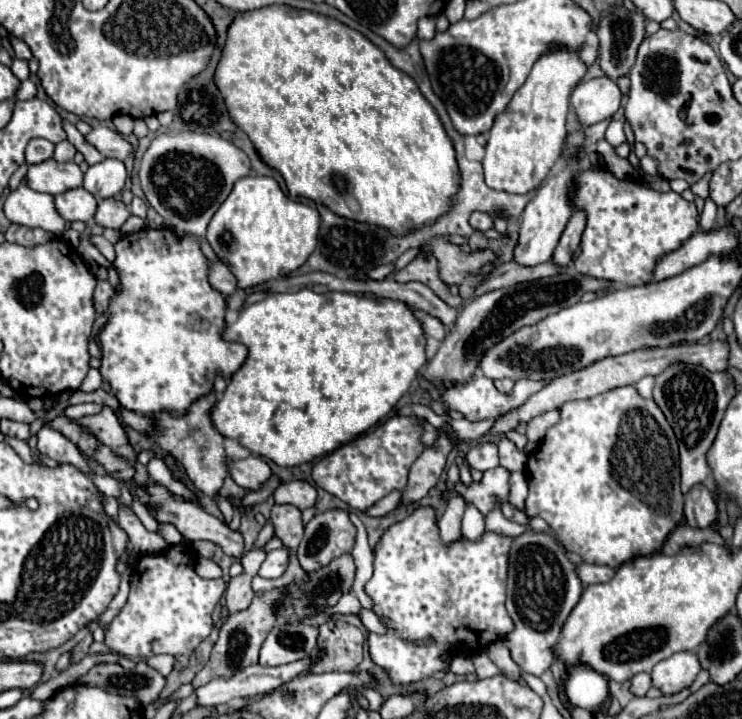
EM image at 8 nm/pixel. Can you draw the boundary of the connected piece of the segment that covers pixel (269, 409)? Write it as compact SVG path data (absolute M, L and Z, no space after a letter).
M301 289L297 293L271 293L267 299L241 309L239 319L235 323L227 325L223 337L227 341L239 341L239 343L247 345L249 357L243 363L243 367L231 377L223 397L211 409L213 425L219 429L221 435L225 435L229 439L237 439L251 453L261 455L265 459L271 459L273 463L283 465L283 467L293 467L293 465L313 461L321 455L327 455L327 453L335 451L337 445L349 443L351 439L369 431L373 425L377 425L383 417L387 417L391 413L395 403L409 391L409 387L411 387L413 379L417 377L419 369L427 363L427 355L425 355L427 341L425 341L425 335L423 335L423 325L415 317L413 309L407 303L393 301L393 299L369 299L369 297L359 297L355 293L341 293L341 291L331 291L327 295L325 293L315 293L313 289Z

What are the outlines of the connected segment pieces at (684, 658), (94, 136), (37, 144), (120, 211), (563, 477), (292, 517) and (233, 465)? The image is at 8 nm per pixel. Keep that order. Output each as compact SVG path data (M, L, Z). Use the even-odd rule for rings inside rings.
M687 651L675 653L653 667L651 671L653 687L657 687L663 695L677 693L683 687L689 687L699 671L701 667L699 661L695 659L695 653L687 653Z
M93 127L93 131L87 135L87 141L105 157L117 157L125 161L133 153L133 145L121 133L109 127Z
M31 139L27 149L25 149L25 161L29 165L43 163L43 161L53 157L53 149L55 149L55 145L51 141L47 141L47 139Z
M117 197L111 199L103 199L99 201L97 213L95 213L95 221L103 227L109 229L121 229L121 225L131 217L131 211L125 207L125 203Z
M631 385L617 387L615 391L607 391L603 395L593 397L593 399L571 401L571 403L561 405L561 421L547 431L545 439L539 445L539 451L533 453L533 455L529 455L529 461L527 461L527 479L529 479L529 497L525 501L525 513L529 517L541 517L541 519L545 519L549 523L549 527L555 531L555 535L559 535L559 539L563 539L563 545L567 545L567 551L581 555L585 563L597 563L597 565L607 565L607 567L617 569L623 563L629 563L631 559L653 555L653 553L657 553L663 547L667 535L683 519L683 499L685 497L683 497L681 487L679 487L679 451L677 451L677 439L675 439L673 429L669 427L667 419L663 417L663 413L655 405L655 401L653 399L639 397L639 393L635 391L635 387L631 387Z
M275 505L269 521L275 529L275 537L281 539L285 547L291 547L291 551L297 551L297 545L303 537L301 511L293 505Z
M249 455L247 459L241 461L229 461L229 473L233 481L249 491L261 489L269 479L271 479L271 467L255 455Z

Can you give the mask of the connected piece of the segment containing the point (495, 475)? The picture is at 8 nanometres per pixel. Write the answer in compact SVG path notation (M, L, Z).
M495 467L483 473L481 481L471 481L465 485L463 481L457 481L453 491L465 499L465 503L475 505L481 515L485 517L495 507L501 507L509 501L509 477L511 473L505 467Z

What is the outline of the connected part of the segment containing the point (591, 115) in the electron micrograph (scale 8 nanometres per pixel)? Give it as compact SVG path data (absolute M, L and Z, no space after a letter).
M607 75L581 81L571 93L571 103L577 121L583 125L593 125L603 119L611 119L613 113L621 107L621 101L623 101L621 89Z

